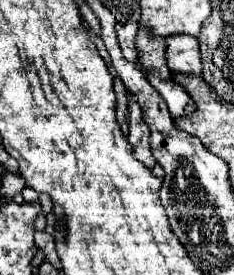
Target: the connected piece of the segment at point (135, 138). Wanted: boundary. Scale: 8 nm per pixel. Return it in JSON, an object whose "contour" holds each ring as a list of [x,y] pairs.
{"contour":[[[127,90],[127,124],[129,124],[129,142],[133,144],[133,154],[137,156],[139,162],[143,162],[147,168],[155,166],[155,158],[151,156],[149,150],[149,126],[143,122],[143,114],[141,114],[141,106],[135,98],[133,92]]]}

